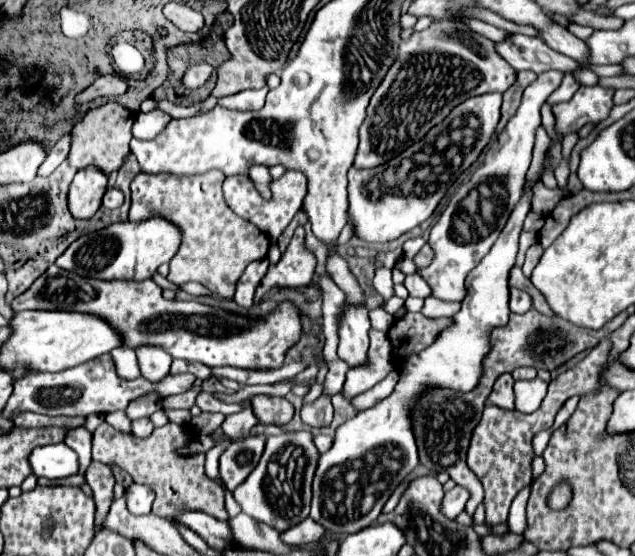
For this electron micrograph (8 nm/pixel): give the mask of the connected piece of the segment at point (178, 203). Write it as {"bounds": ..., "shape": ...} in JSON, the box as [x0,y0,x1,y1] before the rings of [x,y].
{"bounds":[129,170,269,300],"shape":[[[217,170],[205,172],[201,176],[139,172],[131,182],[129,220],[141,222],[153,216],[163,216],[173,224],[177,224],[185,234],[185,242],[169,262],[167,280],[177,286],[185,282],[199,282],[207,286],[215,296],[231,300],[235,294],[235,284],[243,274],[243,270],[247,268],[247,264],[267,256],[269,238],[255,224],[239,218],[227,206],[221,190],[223,180],[225,174]]]}

